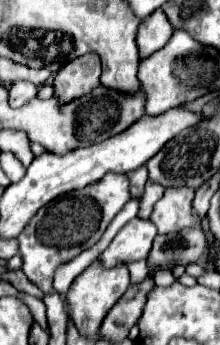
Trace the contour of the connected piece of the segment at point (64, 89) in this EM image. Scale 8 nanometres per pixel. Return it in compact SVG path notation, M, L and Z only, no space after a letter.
M84 54L60 68L54 78L54 94L60 96L60 100L74 100L74 96L84 96L100 84L100 74L100 58L96 54Z

